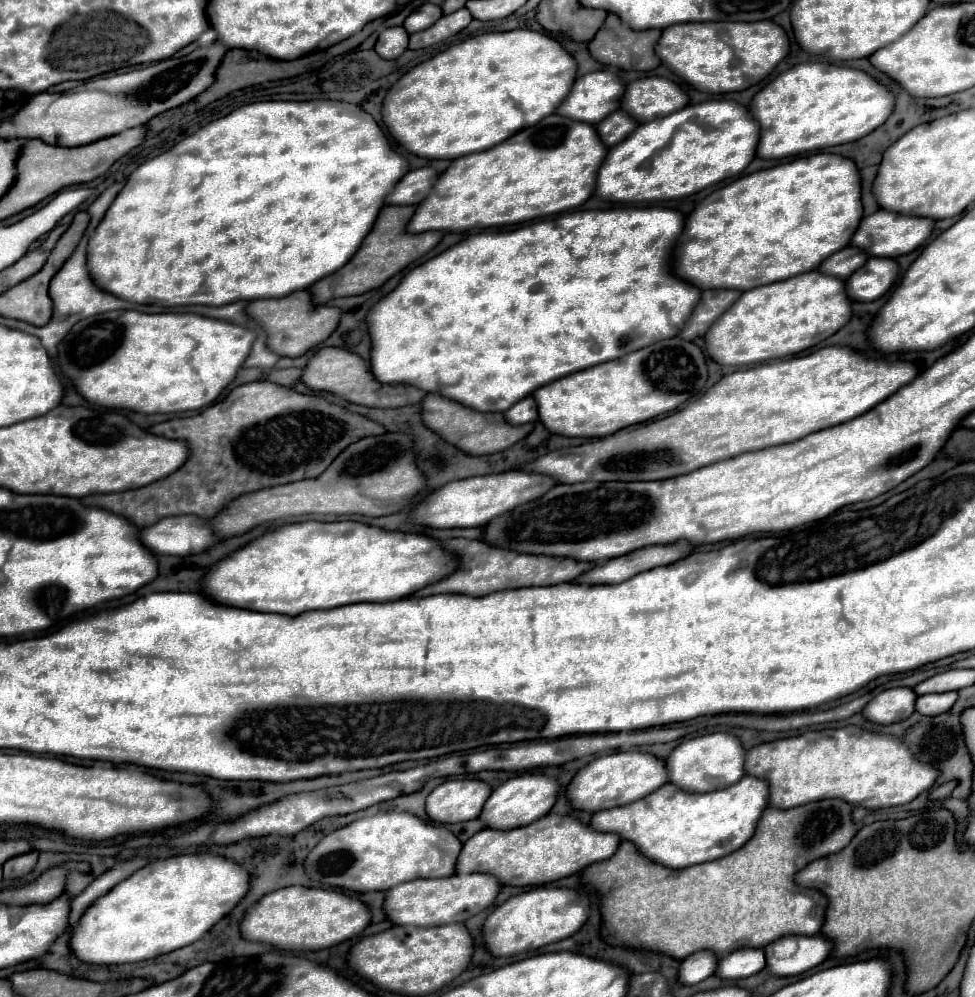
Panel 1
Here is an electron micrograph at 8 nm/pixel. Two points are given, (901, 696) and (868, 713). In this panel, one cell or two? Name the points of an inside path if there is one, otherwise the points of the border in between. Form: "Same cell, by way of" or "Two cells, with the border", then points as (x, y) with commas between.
Same cell, by way of (888, 705)

